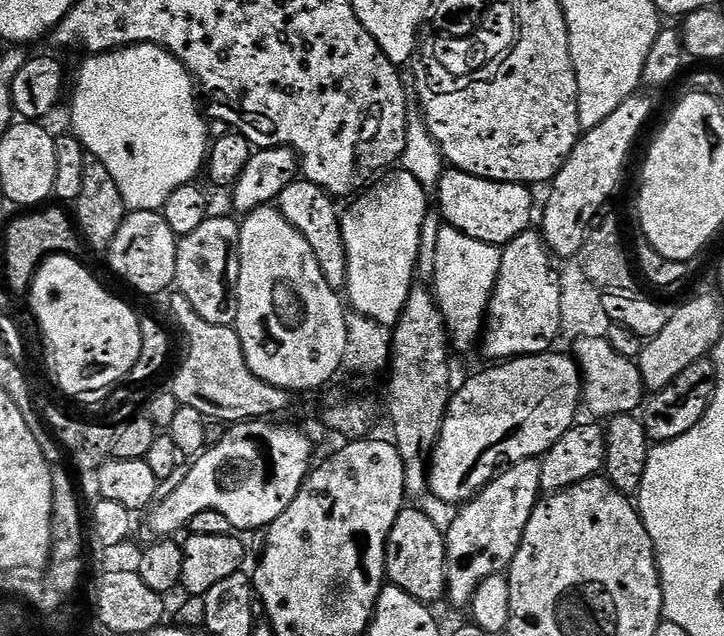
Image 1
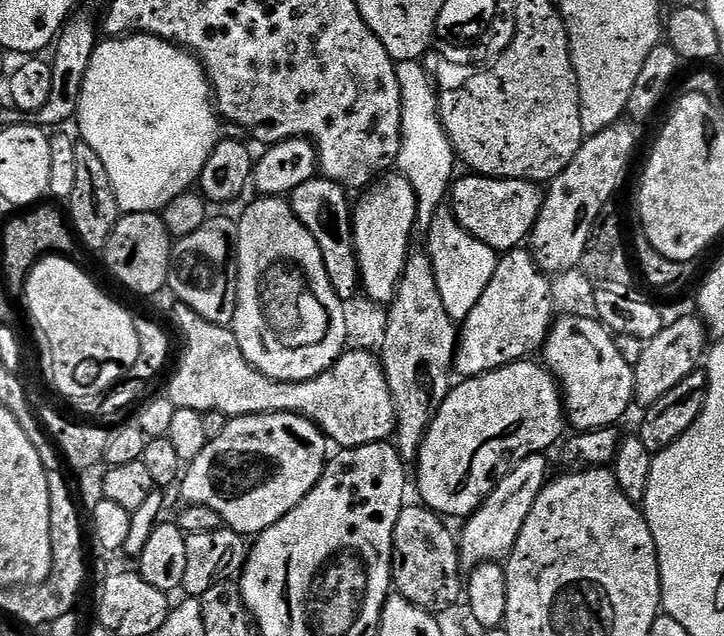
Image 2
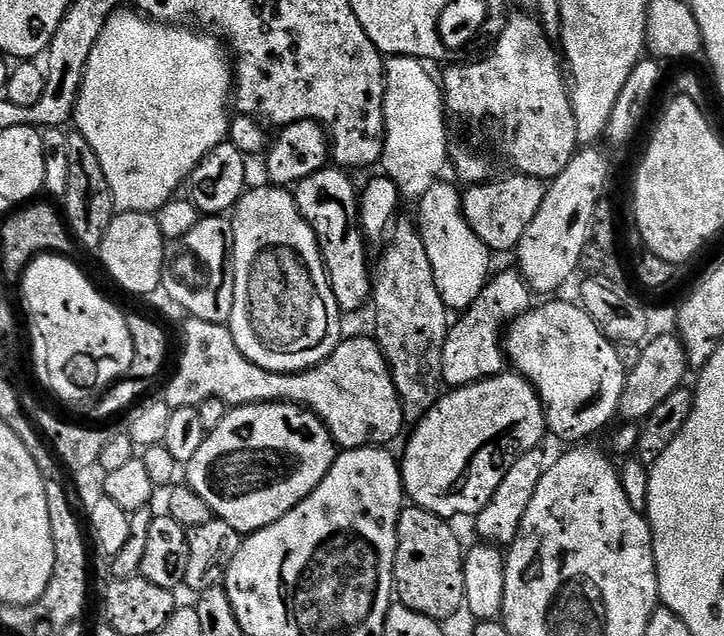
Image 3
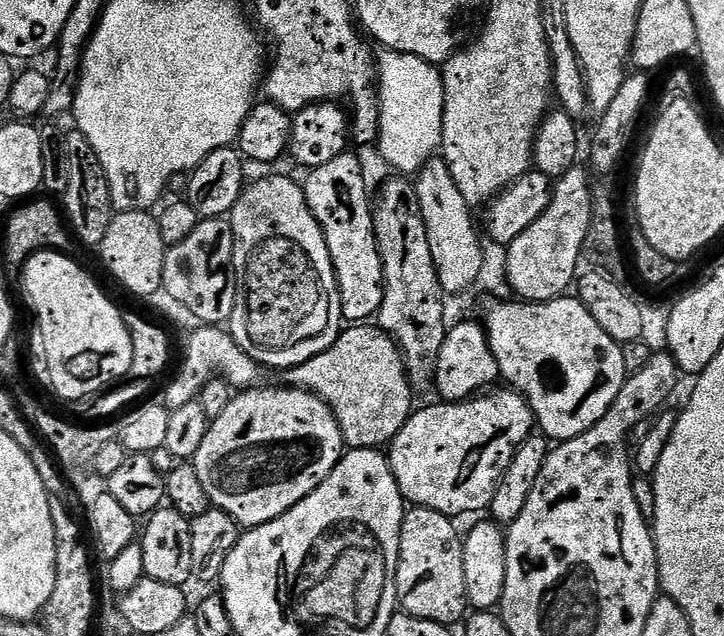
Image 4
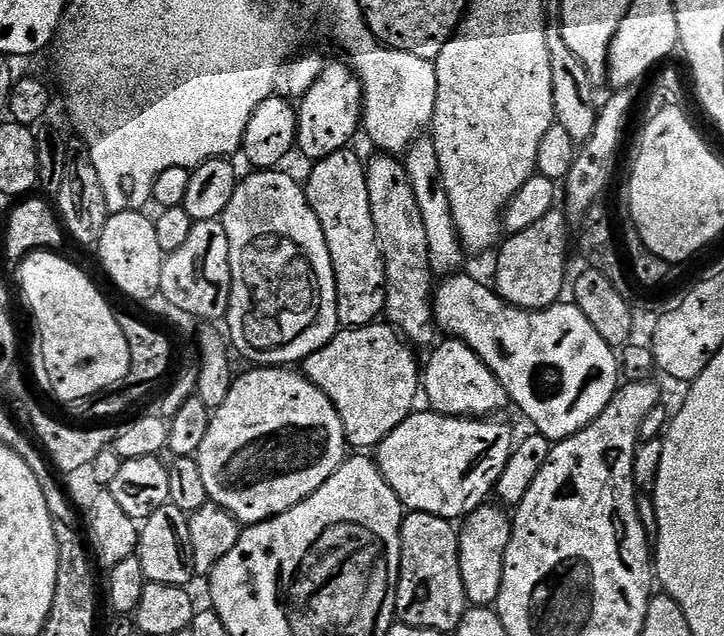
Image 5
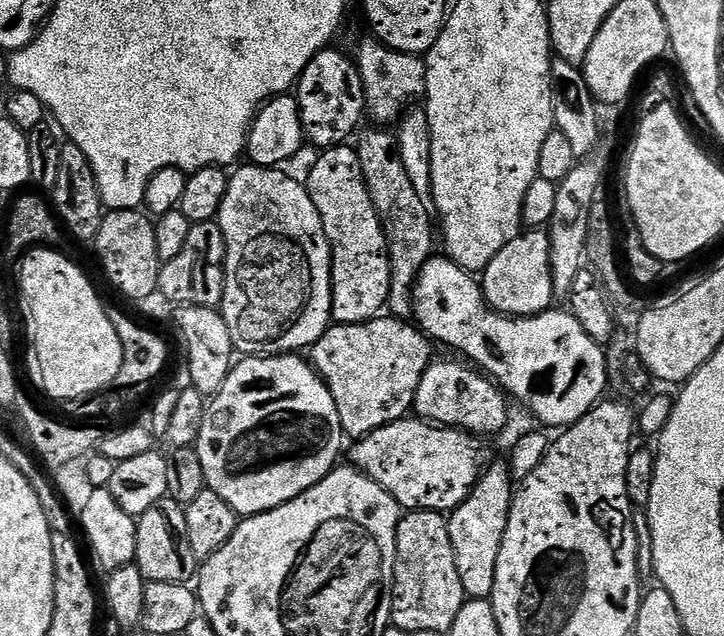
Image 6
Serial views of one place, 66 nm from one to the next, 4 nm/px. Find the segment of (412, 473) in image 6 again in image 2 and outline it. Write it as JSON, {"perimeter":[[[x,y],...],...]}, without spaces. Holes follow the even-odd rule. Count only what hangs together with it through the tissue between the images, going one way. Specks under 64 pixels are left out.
{"perimeter":[[[532,358],[519,360],[481,376],[461,379],[446,394],[438,414],[426,430],[415,465],[416,488],[420,491],[423,507],[431,508],[444,518],[471,516],[512,467],[528,456],[547,453],[547,448],[565,435],[566,409],[560,385],[543,363],[535,364],[534,361]]]}

